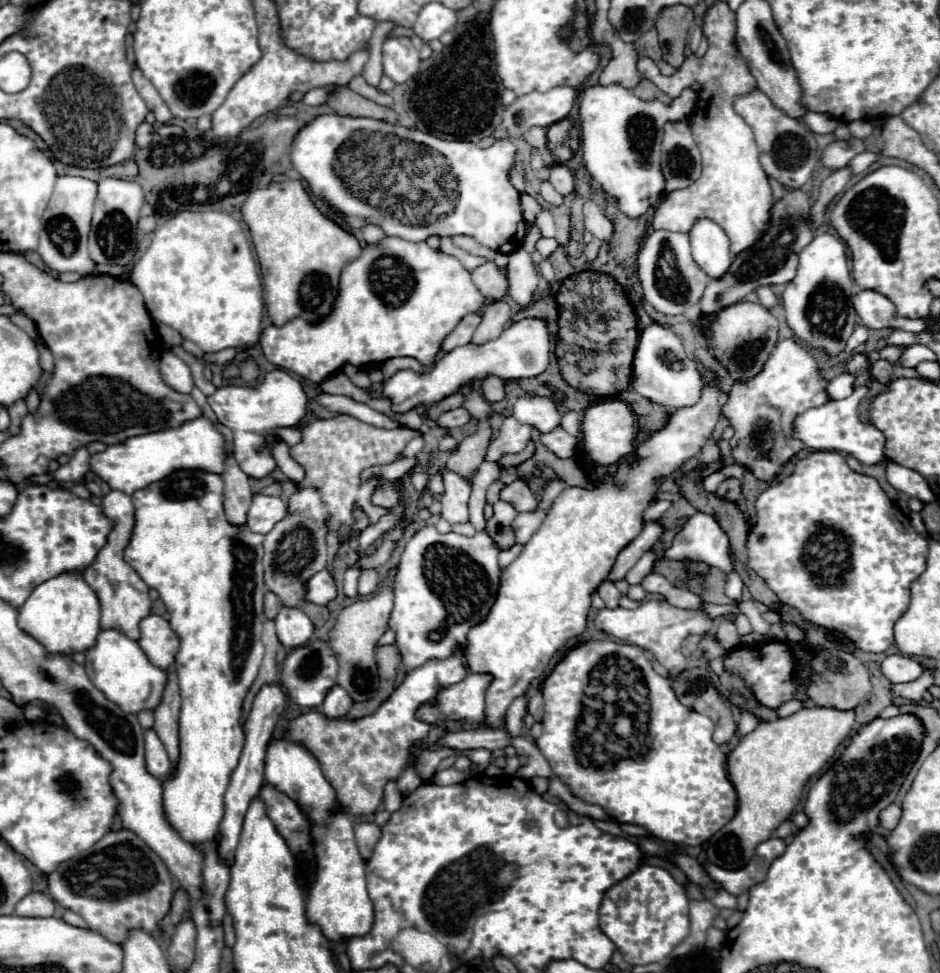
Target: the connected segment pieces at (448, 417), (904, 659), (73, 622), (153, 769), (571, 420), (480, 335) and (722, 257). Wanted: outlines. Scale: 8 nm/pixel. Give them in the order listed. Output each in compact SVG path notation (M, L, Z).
M457 408L457 410L451 410L451 412L443 412L439 418L437 418L437 426L441 428L455 428L455 426L463 426L471 420L471 416L467 414L465 408Z
M887 656L881 664L881 670L893 684L911 682L911 680L919 678L919 674L923 672L919 662L915 662L909 656Z
M65 572L57 578L51 578L43 584L39 584L33 590L33 594L27 598L27 602L19 608L17 622L19 622L21 630L25 630L39 644L43 644L47 654L73 656L77 652L87 652L87 646L95 646L95 638L99 636L99 630L101 630L99 628L99 600L97 600L95 592L87 586L87 582L83 580L83 576L79 572Z
M145 730L145 762L147 762L147 770L155 778L161 780L161 778L165 778L169 774L171 762L167 758L165 746L161 744L155 730Z
M567 412L567 414L563 416L561 426L563 426L569 434L579 436L579 428L581 428L581 412Z
M493 302L485 308L483 312L483 320L477 326L475 334L473 334L473 344L481 346L485 342L491 342L495 338L499 338L499 334L505 330L505 326L511 320L511 312L507 302Z
M699 220L693 230L689 232L693 260L699 268L711 278L723 278L731 266L731 252L729 252L729 238L711 220Z

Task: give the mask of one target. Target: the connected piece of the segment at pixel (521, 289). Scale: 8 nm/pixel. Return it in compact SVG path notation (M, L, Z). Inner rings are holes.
M519 248L509 256L507 278L509 278L507 296L513 302L517 302L521 308L531 306L539 286L539 272L535 270L535 264L529 252Z

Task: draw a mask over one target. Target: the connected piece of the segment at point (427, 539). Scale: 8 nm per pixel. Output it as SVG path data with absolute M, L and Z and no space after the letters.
M425 526L415 532L415 536L405 544L395 578L395 608L391 612L389 628L397 634L395 644L407 670L423 666L433 658L443 660L451 656L451 652L459 646L465 646L465 634L469 628L483 622L495 602L501 576L497 554L499 550L495 550L495 542L491 542L491 536L485 530L477 532L473 538L467 538L455 532L441 534L435 526Z

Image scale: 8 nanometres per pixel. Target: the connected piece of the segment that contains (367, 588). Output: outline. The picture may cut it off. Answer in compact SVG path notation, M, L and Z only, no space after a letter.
M373 568L361 570L361 576L359 576L359 594L361 596L369 596L377 588L379 588L379 574Z

